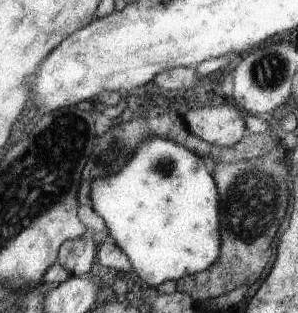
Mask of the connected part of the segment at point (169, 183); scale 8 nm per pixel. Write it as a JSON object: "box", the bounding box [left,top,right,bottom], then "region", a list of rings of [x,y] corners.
{"box":[90,137,222,286],"region":[[[163,137],[145,139],[131,155],[127,168],[103,180],[94,180],[90,188],[90,201],[90,207],[103,219],[114,244],[125,253],[137,276],[148,286],[201,272],[220,254],[222,228],[218,189],[203,160],[175,141]]]}

